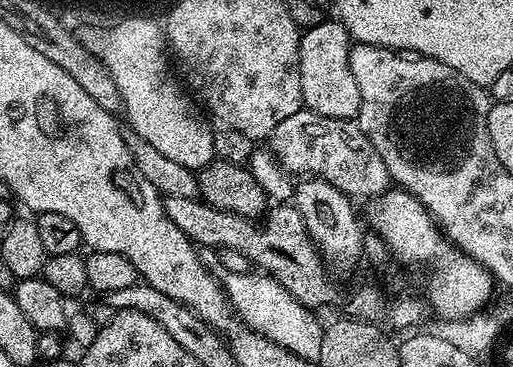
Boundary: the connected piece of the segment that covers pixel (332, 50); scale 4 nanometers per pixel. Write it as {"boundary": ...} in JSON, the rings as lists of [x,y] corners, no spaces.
{"boundary":[[[326,19],[302,32],[299,43],[299,83],[303,91],[304,108],[331,119],[348,121],[356,118],[361,96],[359,83],[355,83],[355,75],[351,75],[350,44],[349,32],[337,19]]]}

